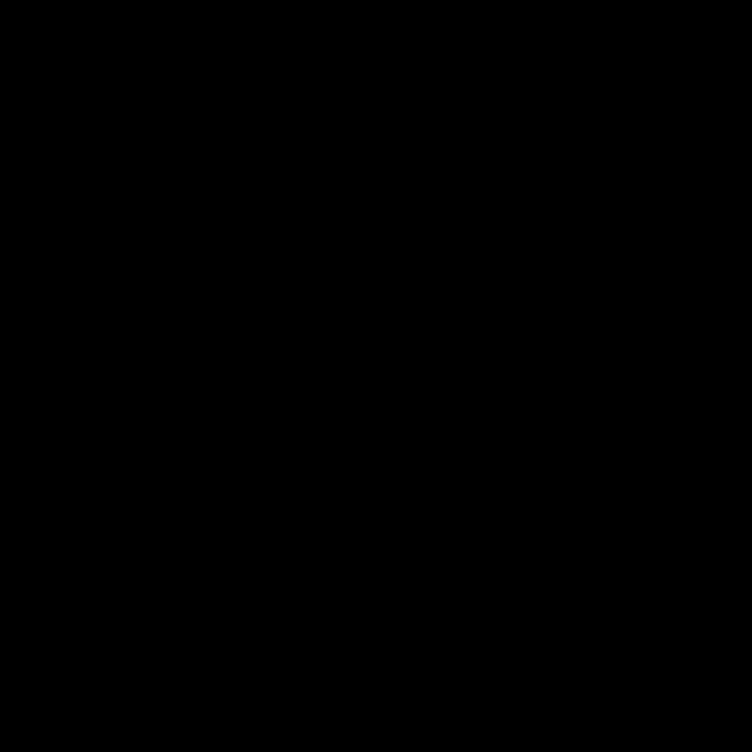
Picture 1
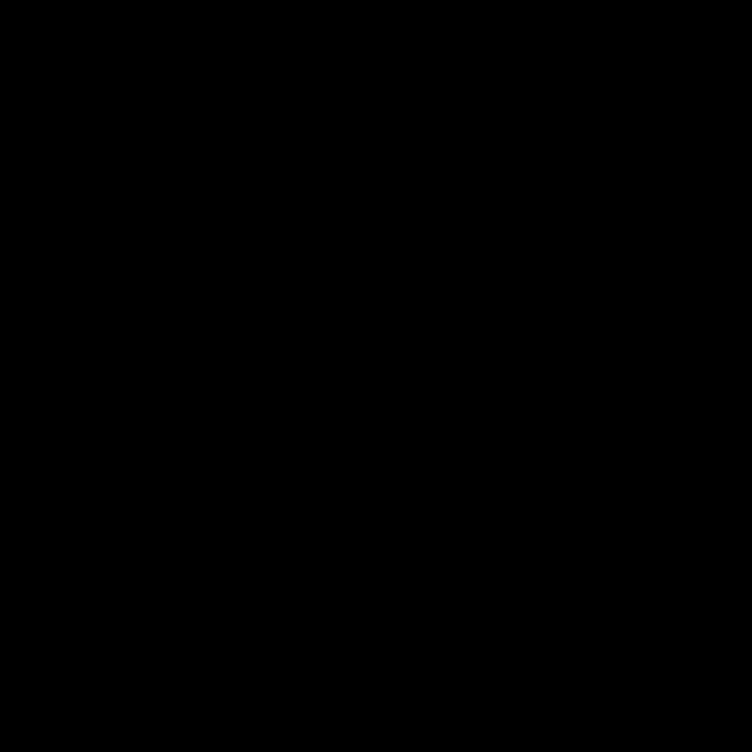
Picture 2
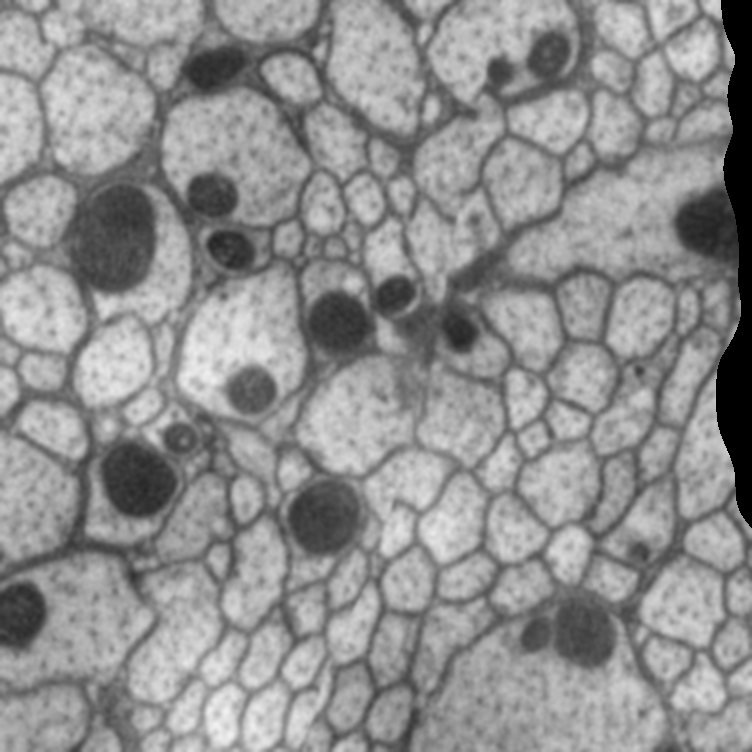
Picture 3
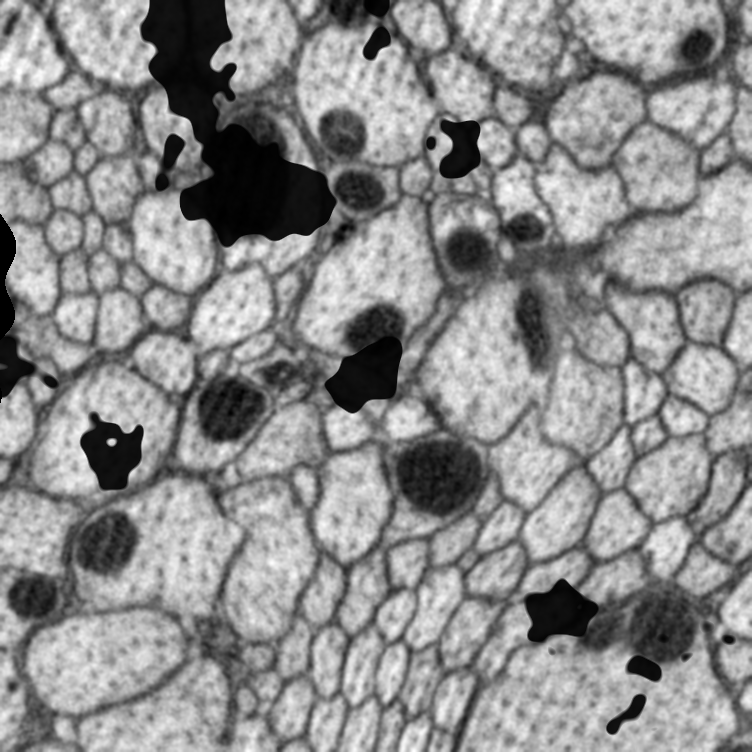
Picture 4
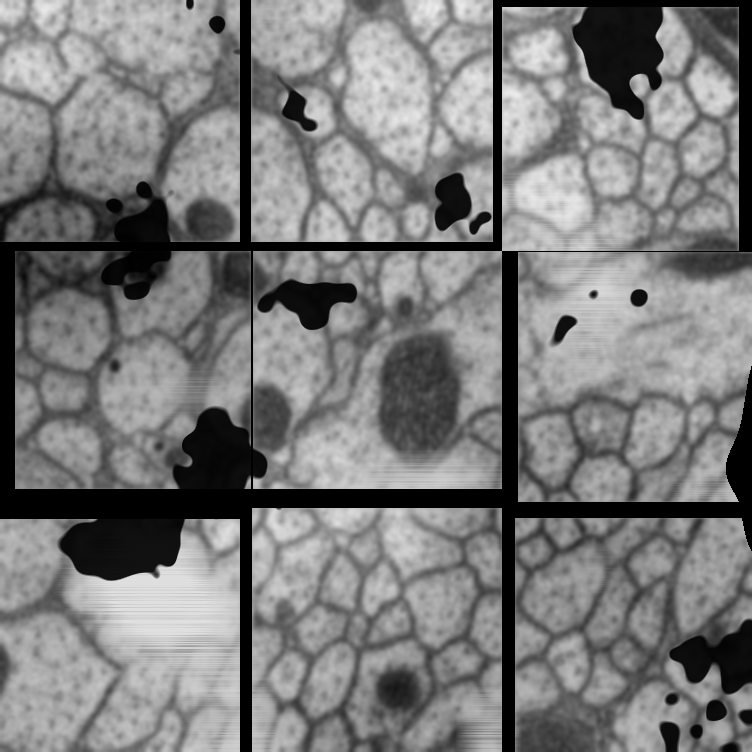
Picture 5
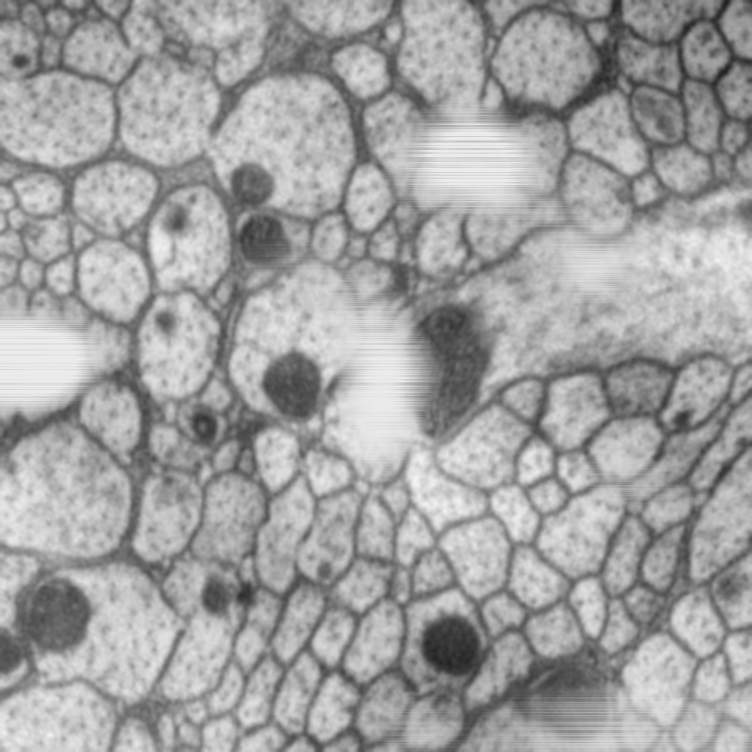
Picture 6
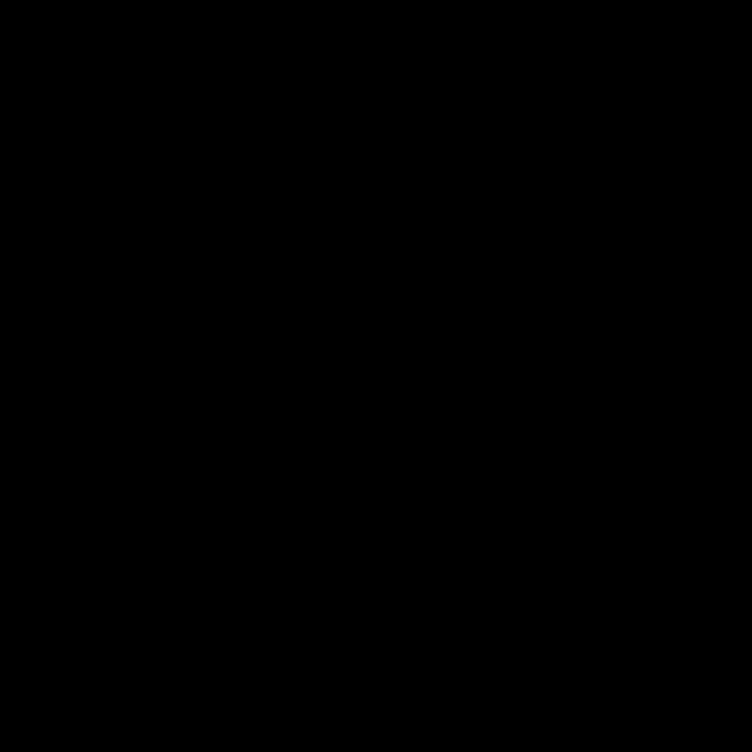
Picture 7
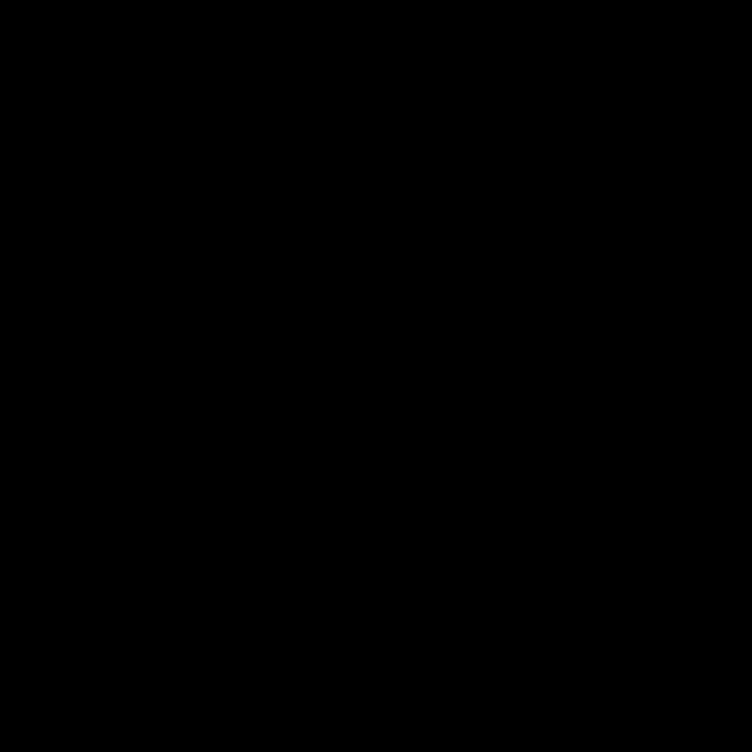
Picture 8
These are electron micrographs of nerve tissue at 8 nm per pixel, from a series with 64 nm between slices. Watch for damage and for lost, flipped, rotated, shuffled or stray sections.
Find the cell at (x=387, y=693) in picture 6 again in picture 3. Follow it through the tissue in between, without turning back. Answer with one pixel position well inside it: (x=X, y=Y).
(x=356, y=690)

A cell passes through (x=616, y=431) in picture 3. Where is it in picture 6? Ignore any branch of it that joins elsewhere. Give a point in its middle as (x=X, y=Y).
(x=680, y=452)

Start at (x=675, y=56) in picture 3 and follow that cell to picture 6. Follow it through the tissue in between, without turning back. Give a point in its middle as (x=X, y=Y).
(x=740, y=92)

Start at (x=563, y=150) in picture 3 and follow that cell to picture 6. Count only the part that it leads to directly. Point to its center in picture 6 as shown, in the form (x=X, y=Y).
(x=606, y=129)

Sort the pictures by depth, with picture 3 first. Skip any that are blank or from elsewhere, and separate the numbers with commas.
3, 4, 5, 6

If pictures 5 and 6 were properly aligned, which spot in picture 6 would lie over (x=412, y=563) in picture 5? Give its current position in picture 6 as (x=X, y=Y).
(x=439, y=515)

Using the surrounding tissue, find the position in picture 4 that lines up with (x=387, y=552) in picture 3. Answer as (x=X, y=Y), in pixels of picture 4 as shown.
(x=478, y=552)

